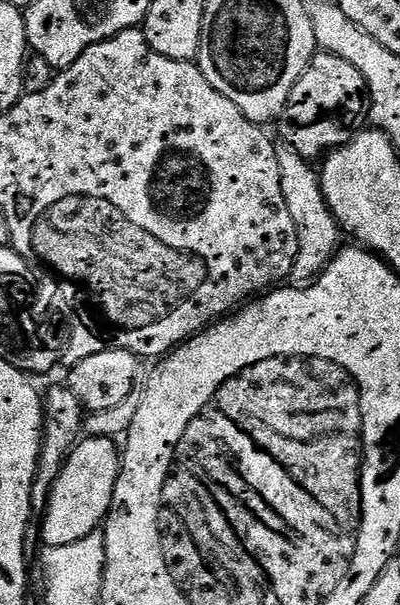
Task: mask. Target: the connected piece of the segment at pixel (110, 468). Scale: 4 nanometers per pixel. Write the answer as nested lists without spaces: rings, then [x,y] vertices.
[[[86,438],[76,442],[51,489],[47,510],[41,515],[44,547],[77,544],[77,540],[85,540],[106,523],[119,479],[121,450],[111,438]]]

